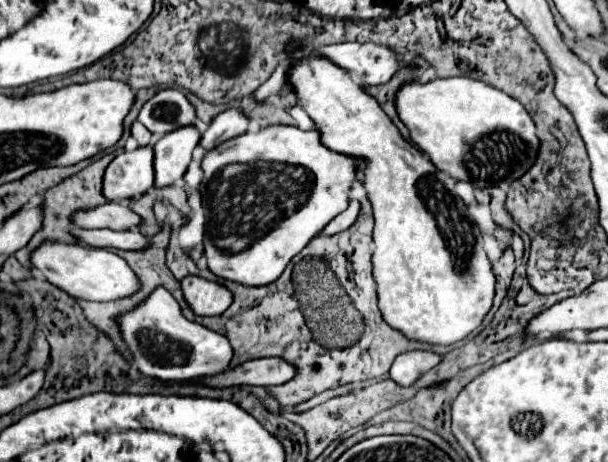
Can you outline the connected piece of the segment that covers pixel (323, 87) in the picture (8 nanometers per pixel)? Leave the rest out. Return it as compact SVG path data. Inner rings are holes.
M303 54L299 62L291 66L289 82L293 84L301 108L315 120L317 130L323 136L323 144L335 152L365 158L365 170L361 170L361 178L375 214L375 252L371 262L383 320L409 340L439 346L461 342L481 326L483 318L491 310L495 296L495 276L483 248L483 236L477 224L469 218L467 204L453 190L455 180L449 174L437 170L431 158L425 156L419 148L403 140L379 104L351 78L349 72L341 70L329 60Z

